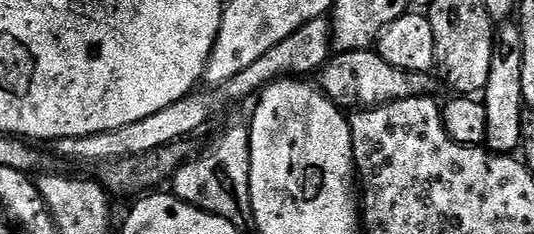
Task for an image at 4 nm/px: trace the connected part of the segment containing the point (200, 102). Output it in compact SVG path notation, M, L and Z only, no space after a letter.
M327 18L315 19L302 29L290 33L286 41L274 45L270 53L258 57L254 65L242 69L225 83L209 86L208 91L193 90L184 98L174 101L166 109L158 109L158 113L150 113L150 117L142 117L142 121L133 121L130 125L122 125L122 129L110 129L106 133L94 133L86 137L66 137L54 143L54 154L57 160L73 159L76 163L96 163L103 165L114 159L125 159L134 155L145 155L156 151L167 143L187 140L187 135L204 127L227 103L236 103L239 99L251 100L253 96L264 90L270 83L285 77L312 77L328 62L334 48L330 42L330 23Z

